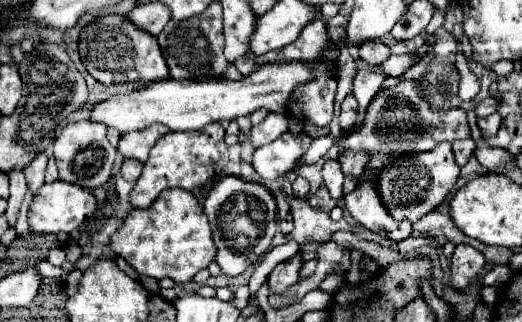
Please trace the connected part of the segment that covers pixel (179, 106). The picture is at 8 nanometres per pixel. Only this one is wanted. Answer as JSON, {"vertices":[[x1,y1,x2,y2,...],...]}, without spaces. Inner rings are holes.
{"vertices":[[289,62,284,64,267,64,265,68,259,68,251,76,245,76,243,80,163,80,155,82,149,88,133,90,133,92,121,92,115,94,111,100,97,104,91,110,89,120,101,122,107,126,117,128,121,134,129,130,141,130,151,124,165,124,171,130,179,132,191,132,199,130,209,122,229,122,239,116,249,116,251,112,265,108,269,112,285,114,285,104,289,100,289,94,295,86,305,84,312,78,312,71,302,62]]}

